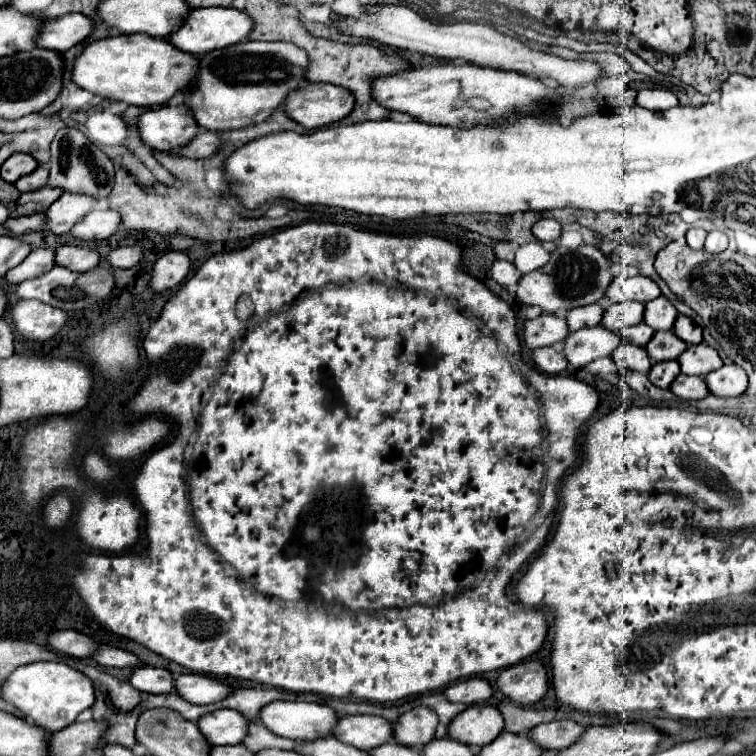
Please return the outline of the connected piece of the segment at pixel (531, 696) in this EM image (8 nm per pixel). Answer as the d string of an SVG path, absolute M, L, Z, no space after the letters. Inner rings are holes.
M535 660L519 662L499 674L497 688L517 704L535 704L547 692L547 670Z

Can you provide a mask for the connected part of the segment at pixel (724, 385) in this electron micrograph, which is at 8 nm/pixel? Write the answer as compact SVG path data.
M725 364L719 370L713 370L705 376L709 394L717 398L741 396L747 390L747 374L735 364Z

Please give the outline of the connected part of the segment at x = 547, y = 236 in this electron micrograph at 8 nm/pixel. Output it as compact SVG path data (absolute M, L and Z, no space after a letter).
M541 218L533 226L533 234L541 242L545 242L545 240L557 240L561 236L561 224L555 218Z

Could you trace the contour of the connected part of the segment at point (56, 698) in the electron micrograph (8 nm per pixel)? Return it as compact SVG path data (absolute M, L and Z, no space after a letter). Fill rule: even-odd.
M33 662L19 666L3 682L1 692L5 702L13 704L33 726L39 726L49 734L73 724L75 718L95 702L93 684L89 678L61 662Z

